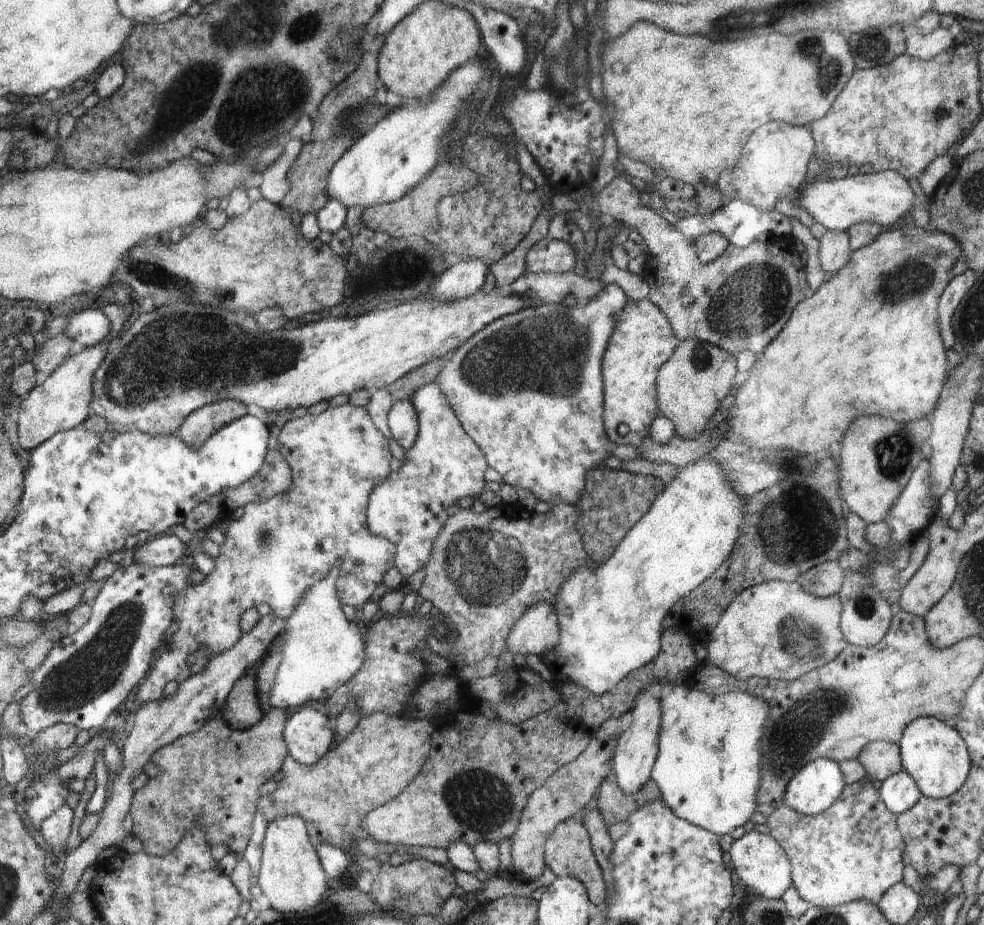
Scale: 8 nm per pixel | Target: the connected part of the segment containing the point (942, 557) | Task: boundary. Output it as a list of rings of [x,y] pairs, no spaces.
[[[939,515],[927,530],[929,538],[929,553],[918,568],[917,572],[910,578],[907,586],[901,591],[900,603],[902,610],[924,618],[925,614],[944,596],[944,593],[953,585],[961,558],[955,555],[959,531],[952,529],[948,523]]]

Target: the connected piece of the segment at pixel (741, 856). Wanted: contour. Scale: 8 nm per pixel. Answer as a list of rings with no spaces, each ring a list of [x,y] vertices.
[[[749,827],[741,838],[728,840],[728,844],[730,864],[746,888],[752,888],[756,894],[767,899],[780,899],[784,896],[786,889],[792,884],[791,862],[788,862],[784,849],[772,835],[754,832],[754,829]]]

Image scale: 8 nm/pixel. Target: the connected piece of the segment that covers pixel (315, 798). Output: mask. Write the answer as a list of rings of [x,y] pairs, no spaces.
[[[384,713],[362,716],[350,736],[335,743],[334,748],[316,765],[303,765],[297,759],[286,757],[286,765],[281,766],[284,778],[279,782],[276,791],[260,796],[258,811],[262,812],[268,821],[286,815],[300,815],[308,826],[309,838],[315,847],[329,842],[340,847],[351,860],[357,860],[362,854],[357,850],[355,840],[367,836],[362,822],[374,809],[397,797],[421,772],[425,762],[429,760],[432,732],[434,726],[428,720],[406,720],[402,716],[391,717]]]

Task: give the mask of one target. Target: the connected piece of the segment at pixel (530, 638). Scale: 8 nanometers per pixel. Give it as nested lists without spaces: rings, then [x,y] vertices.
[[[537,603],[518,620],[508,636],[512,655],[548,657],[559,643],[559,626],[555,606]]]

